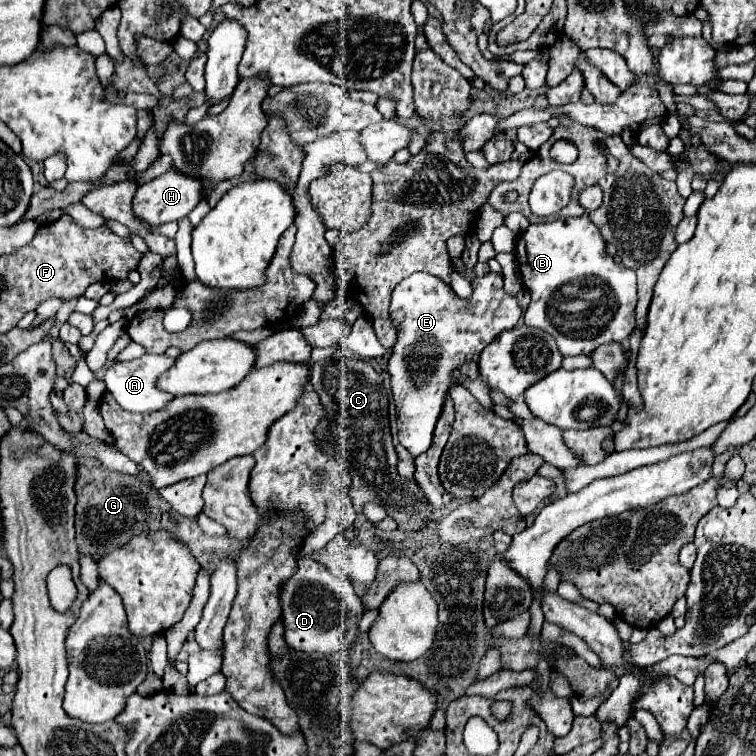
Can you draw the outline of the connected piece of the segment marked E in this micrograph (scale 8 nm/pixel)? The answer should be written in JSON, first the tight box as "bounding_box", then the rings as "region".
{"bounding_box":[388,272,522,456],"region":[[[422,272],[404,278],[394,288],[390,318],[398,330],[398,338],[388,360],[388,374],[398,416],[398,440],[412,456],[430,448],[434,426],[452,386],[452,372],[460,370],[464,362],[478,362],[480,352],[500,332],[512,330],[520,316],[522,308],[516,296],[504,290],[502,274],[498,272],[474,278],[468,298],[460,298],[450,284]]]}

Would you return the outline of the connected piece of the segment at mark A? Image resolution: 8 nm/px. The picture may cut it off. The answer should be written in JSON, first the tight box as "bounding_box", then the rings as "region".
{"bounding_box":[104,354,174,412],"region":[[[144,354],[138,360],[110,364],[104,374],[104,382],[106,382],[106,388],[112,392],[112,396],[124,410],[156,412],[156,410],[162,410],[164,406],[168,406],[168,402],[172,402],[172,398],[174,398],[168,392],[160,392],[160,388],[156,386],[156,378],[160,378],[160,374],[168,372],[172,368],[172,364],[174,364],[174,358],[170,358],[166,354]]]}

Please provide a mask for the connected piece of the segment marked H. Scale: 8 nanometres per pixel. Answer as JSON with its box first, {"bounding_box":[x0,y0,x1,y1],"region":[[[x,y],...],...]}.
{"bounding_box":[134,166,206,226],"region":[[[174,166],[164,172],[162,176],[138,186],[136,190],[136,196],[134,196],[134,212],[144,218],[146,222],[150,222],[152,226],[160,226],[160,224],[166,224],[166,222],[172,222],[172,220],[180,220],[184,216],[190,214],[190,210],[206,196],[206,180],[200,180],[200,178],[192,178],[192,176],[186,176],[186,174],[180,174],[180,170],[176,170]]]}

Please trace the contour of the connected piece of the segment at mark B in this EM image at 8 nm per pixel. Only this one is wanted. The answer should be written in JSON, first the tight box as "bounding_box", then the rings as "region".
{"bounding_box":[516,216,636,356],"region":[[[588,216],[558,218],[554,222],[530,224],[516,244],[518,268],[524,286],[532,294],[532,302],[524,312],[526,326],[540,328],[554,336],[564,356],[592,354],[596,346],[606,342],[622,342],[634,330],[636,308],[636,274],[626,266],[616,264],[604,250],[604,240]]]}

